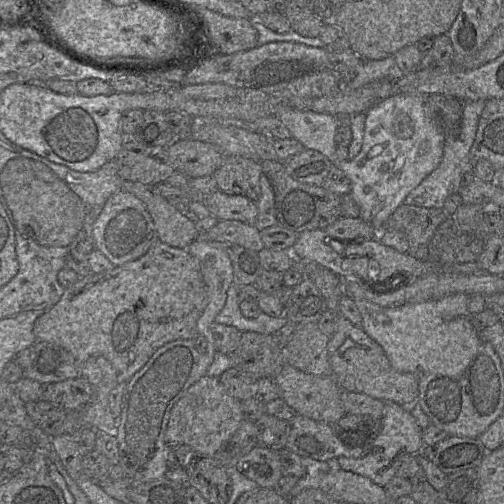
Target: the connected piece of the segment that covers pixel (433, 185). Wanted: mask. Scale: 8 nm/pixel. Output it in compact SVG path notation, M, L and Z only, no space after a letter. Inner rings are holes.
M487 100L462 101L463 111L459 131L445 138L443 156L438 166L405 198L404 203L425 208L442 208L448 196L458 193L467 172L473 172L470 150L474 143L479 118Z

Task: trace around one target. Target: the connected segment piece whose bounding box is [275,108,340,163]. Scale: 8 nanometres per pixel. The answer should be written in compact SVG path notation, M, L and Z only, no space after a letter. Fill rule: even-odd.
M294 108L280 109L275 116L305 149L320 152L332 163L336 161L335 134L340 125L339 117Z

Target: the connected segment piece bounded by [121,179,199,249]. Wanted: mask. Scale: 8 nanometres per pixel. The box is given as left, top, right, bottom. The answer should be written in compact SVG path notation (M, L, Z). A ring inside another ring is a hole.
M122 179L122 191L140 199L149 211L158 240L172 247L187 249L199 236L195 220L185 216L167 199L158 195L153 186Z

